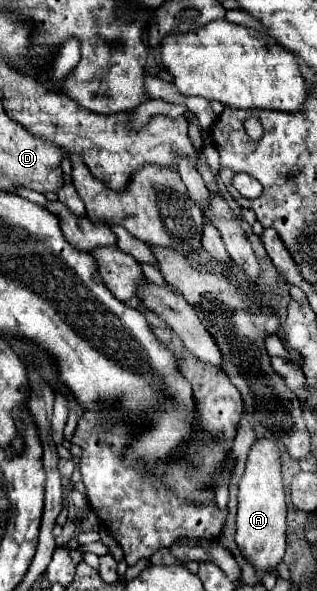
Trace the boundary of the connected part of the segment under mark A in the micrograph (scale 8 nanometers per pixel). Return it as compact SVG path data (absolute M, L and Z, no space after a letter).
M255 439L249 449L245 473L239 481L239 509L235 541L243 555L251 559L257 573L263 575L265 567L277 567L285 553L285 491L281 477L281 451L271 439Z

